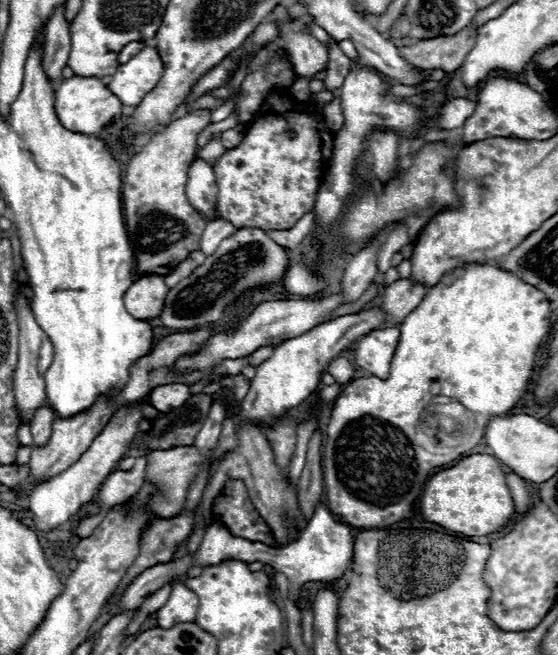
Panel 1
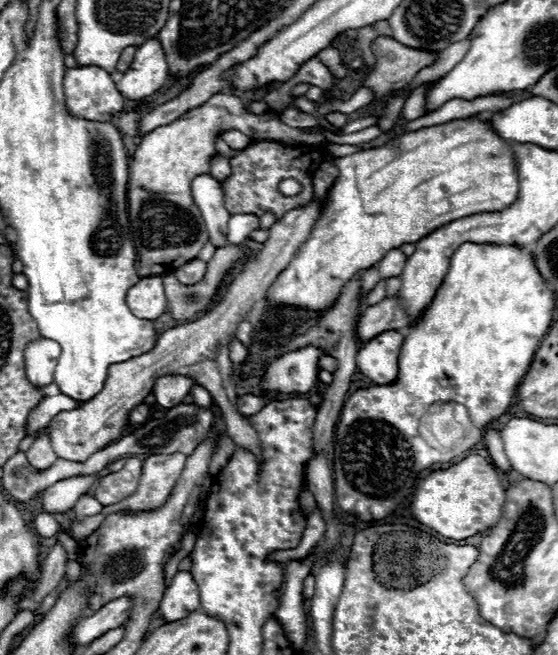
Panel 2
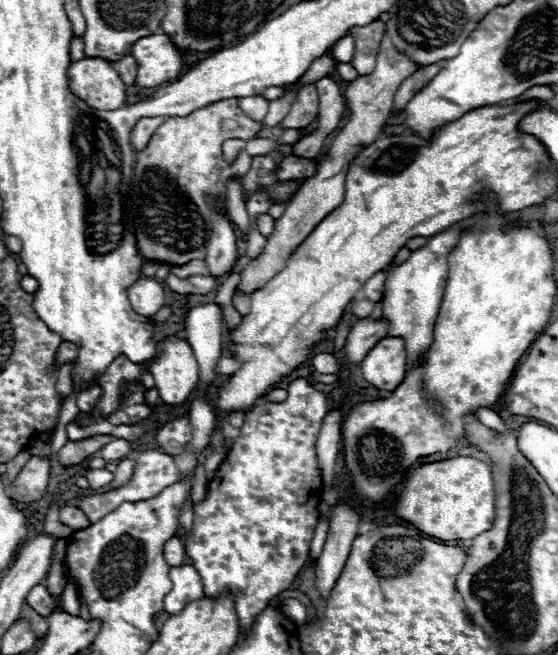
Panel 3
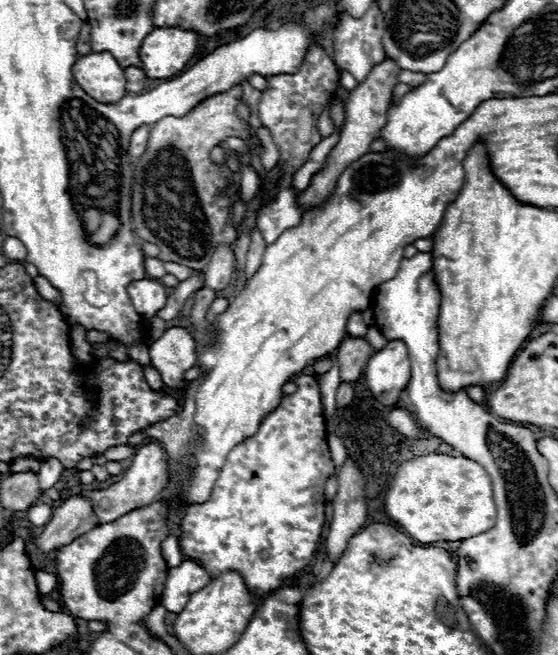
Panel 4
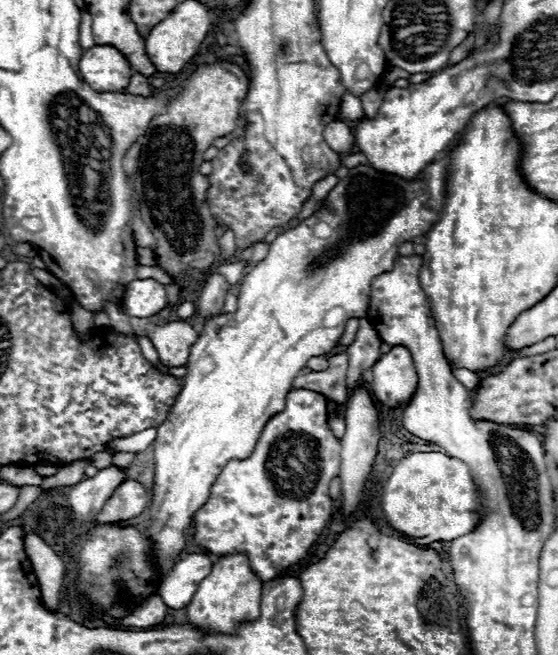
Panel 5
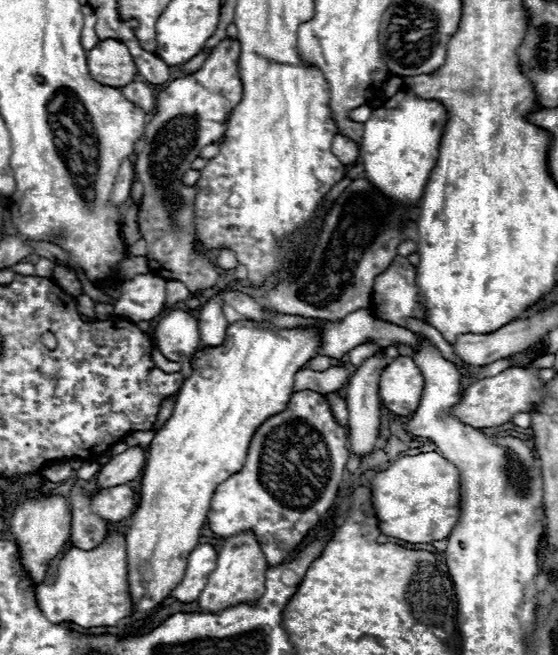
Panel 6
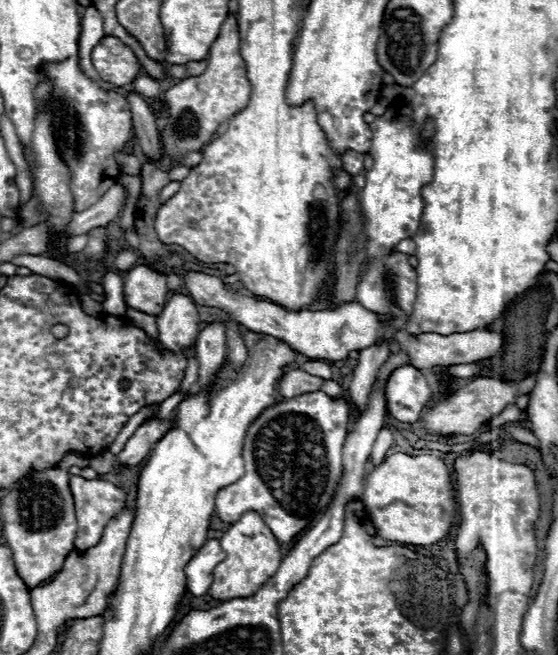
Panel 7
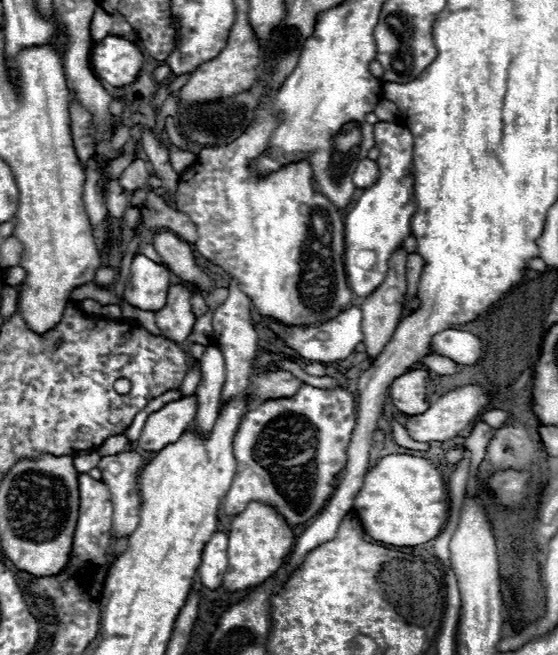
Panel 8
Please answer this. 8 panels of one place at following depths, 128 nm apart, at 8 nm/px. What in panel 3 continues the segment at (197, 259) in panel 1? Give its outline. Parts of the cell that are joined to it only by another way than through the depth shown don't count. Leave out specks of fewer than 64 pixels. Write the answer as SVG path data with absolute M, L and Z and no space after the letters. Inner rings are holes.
M168 276L166 286L178 294L208 294L214 290L214 278L212 276L190 276L188 280L180 280L176 276Z

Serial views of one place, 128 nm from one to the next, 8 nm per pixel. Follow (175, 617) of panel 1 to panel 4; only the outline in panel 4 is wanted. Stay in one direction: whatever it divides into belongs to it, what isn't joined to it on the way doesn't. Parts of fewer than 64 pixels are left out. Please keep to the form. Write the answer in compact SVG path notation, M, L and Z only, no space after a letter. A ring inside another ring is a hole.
M184 560L180 566L168 570L160 604L168 612L182 612L190 596L210 582L210 574L194 560Z

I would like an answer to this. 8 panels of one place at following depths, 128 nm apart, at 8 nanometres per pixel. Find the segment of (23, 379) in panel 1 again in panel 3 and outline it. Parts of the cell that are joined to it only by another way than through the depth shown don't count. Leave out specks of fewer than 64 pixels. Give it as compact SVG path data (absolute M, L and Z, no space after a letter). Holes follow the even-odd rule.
M64 342L64 344L60 344L60 350L58 350L58 354L56 354L58 366L62 366L64 362L74 360L76 354L78 354L78 348L80 348L80 346L76 346L76 344L72 344L72 342Z

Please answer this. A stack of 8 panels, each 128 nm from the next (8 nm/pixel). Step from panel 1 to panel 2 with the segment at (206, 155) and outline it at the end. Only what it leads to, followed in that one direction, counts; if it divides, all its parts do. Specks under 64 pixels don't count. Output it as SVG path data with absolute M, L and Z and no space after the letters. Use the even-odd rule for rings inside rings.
M216 154L216 156L214 156L214 160L212 160L212 176L214 176L218 182L224 182L230 174L232 174L230 162L228 162L224 156Z

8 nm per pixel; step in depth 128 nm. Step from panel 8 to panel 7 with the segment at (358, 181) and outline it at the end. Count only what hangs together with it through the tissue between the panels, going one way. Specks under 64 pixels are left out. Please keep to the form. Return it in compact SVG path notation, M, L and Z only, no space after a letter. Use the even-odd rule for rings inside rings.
M346 152L346 154L342 156L344 170L346 170L348 174L352 174L352 176L358 176L358 174L362 172L362 168L364 168L362 160L364 160L362 154L358 154L358 152Z

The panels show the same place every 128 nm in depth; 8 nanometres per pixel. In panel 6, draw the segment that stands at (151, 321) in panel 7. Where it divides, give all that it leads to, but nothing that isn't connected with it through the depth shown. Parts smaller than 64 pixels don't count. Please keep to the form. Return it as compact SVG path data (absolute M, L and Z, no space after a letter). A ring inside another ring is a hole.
M156 346L152 348L152 358L154 358L154 364L156 364L160 370L164 370L164 372L178 372L178 370L182 368L182 364L178 364L178 362L172 362L172 360L164 358L164 356L162 356L162 352L160 352Z

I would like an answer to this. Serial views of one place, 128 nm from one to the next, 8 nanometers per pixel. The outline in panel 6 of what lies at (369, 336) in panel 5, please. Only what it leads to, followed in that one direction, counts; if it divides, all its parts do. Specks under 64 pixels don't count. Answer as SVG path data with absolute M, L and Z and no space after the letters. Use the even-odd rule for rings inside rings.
M362 344L362 346L356 346L352 352L348 352L348 358L354 366L360 366L368 356L376 354L380 348L376 344Z

